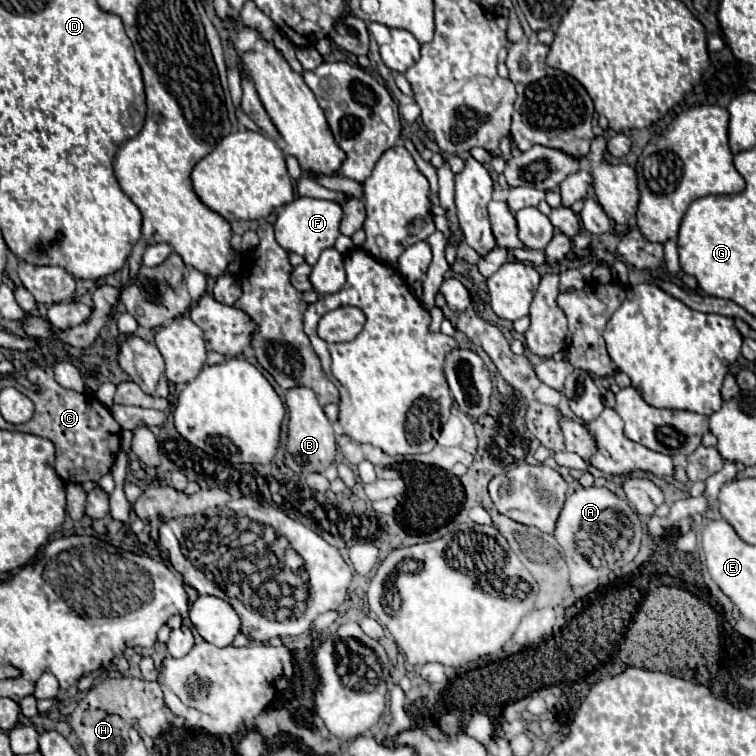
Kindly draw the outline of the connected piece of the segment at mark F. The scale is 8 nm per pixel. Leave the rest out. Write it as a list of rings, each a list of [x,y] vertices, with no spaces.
[[[296,197],[288,205],[280,207],[276,213],[276,223],[274,223],[274,233],[276,241],[280,247],[286,251],[298,253],[304,257],[308,265],[314,265],[324,249],[330,249],[340,235],[338,225],[342,219],[342,207],[336,201],[322,201],[322,199],[312,199],[312,197]]]

